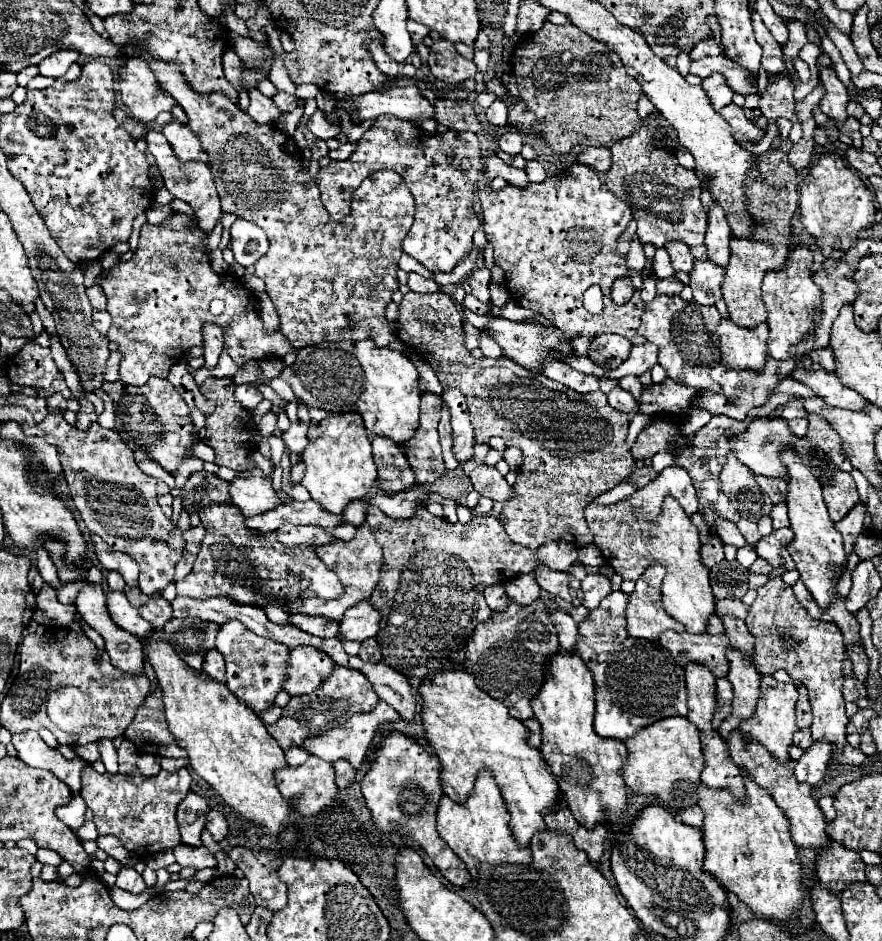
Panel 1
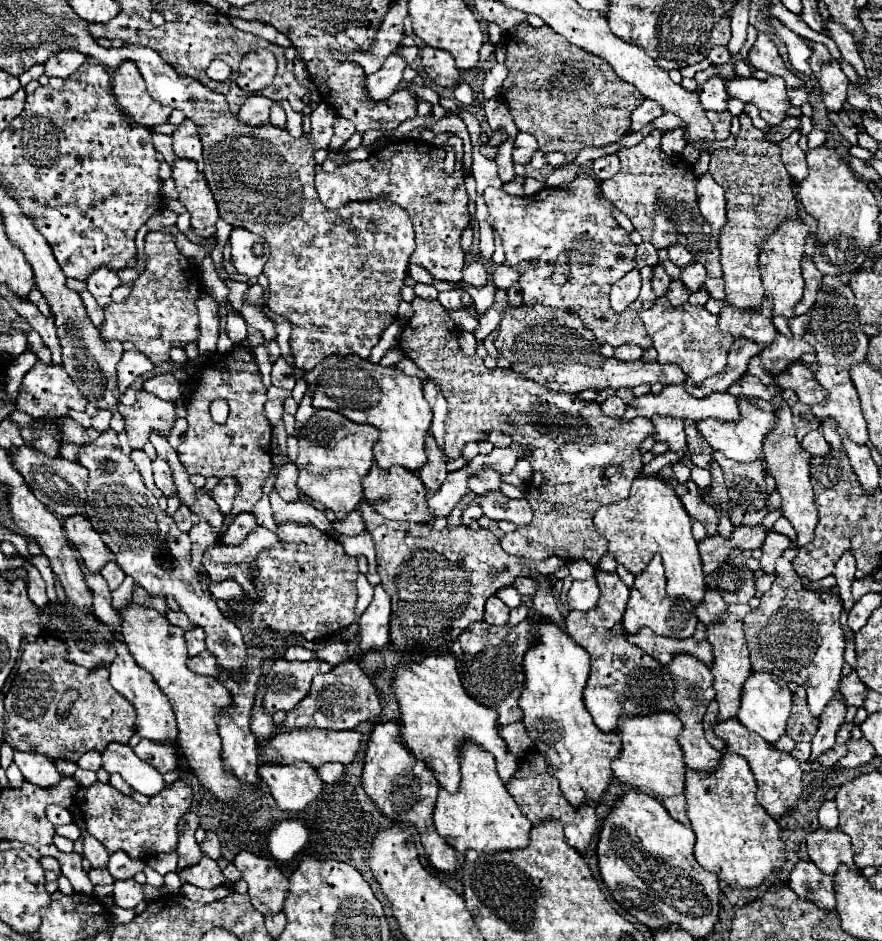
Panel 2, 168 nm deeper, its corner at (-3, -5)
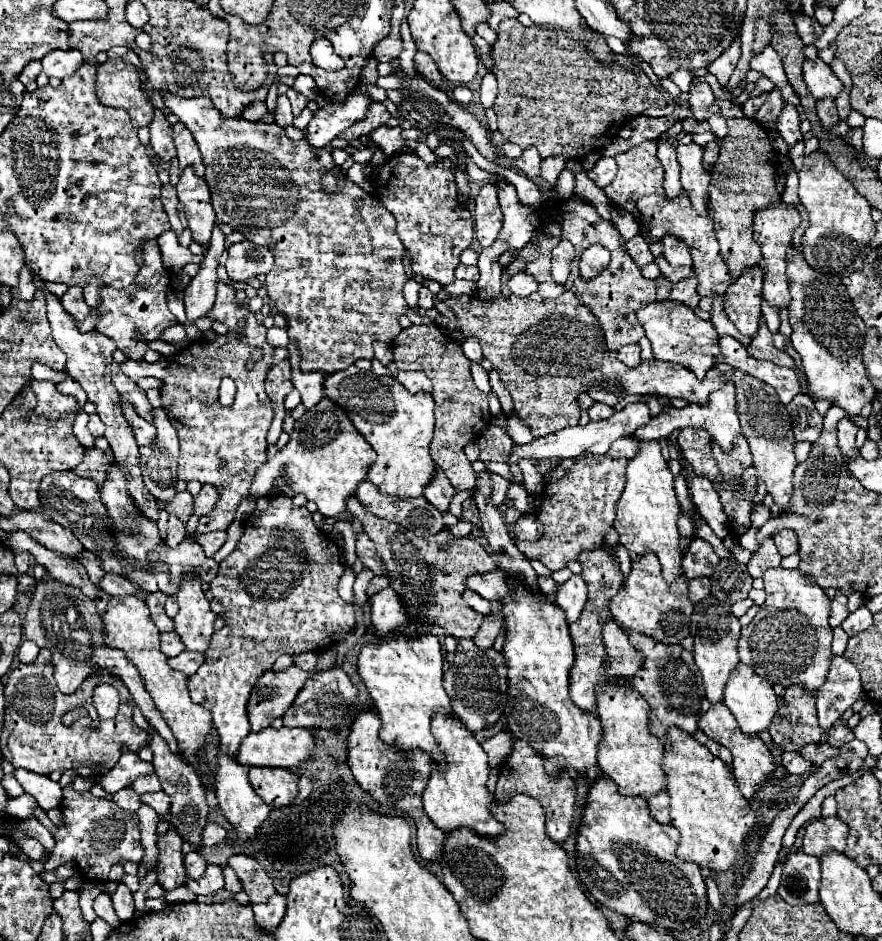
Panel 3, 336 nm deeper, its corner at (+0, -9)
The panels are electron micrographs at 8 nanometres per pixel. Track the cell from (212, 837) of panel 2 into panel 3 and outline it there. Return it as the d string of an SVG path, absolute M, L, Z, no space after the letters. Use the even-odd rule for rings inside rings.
M189 851L183 859L183 865L185 865L185 871L187 871L187 879L199 879L203 873L205 873L205 865L207 861L203 859L201 853L193 853Z

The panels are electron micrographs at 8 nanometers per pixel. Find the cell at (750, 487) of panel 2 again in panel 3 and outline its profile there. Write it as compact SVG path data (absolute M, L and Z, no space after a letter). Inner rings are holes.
M739 435L733 441L733 449L729 453L725 453L717 443L711 443L711 449L713 449L713 457L715 457L715 461L727 481L731 481L731 479L737 481L739 475L743 473L743 469L753 463L751 453L749 453L749 445L743 435Z

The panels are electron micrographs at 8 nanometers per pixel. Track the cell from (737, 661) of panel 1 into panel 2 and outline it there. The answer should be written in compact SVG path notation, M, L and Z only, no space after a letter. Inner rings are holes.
M726 613L724 615L724 625L714 625L712 629L708 629L708 641L712 643L714 655L716 655L716 661L712 665L712 675L714 675L716 699L720 701L718 721L728 721L728 717L734 719L738 715L744 681L752 675L750 653L748 653L748 645L746 645L746 639L744 639L744 631L742 631L742 621L732 617L730 613Z

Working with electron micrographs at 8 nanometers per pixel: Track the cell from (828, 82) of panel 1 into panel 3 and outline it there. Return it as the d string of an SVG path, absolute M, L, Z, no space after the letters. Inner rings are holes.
M805 59L803 63L803 77L805 83L815 99L821 97L837 97L843 89L843 83L833 73L833 69L823 59Z

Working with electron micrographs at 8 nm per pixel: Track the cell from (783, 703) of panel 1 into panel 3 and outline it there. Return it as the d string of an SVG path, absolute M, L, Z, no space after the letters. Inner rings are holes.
M739 663L731 675L729 675L729 681L725 685L725 691L723 691L723 703L729 707L729 711L733 713L733 717L737 719L739 727L743 733L749 733L749 735L757 735L759 731L767 729L773 715L777 713L777 695L773 691L773 687L769 685L767 679L759 677L749 665L745 663Z

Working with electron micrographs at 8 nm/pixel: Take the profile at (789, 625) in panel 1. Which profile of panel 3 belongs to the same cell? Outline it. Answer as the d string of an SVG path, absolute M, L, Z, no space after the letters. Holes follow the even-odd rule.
M767 569L763 581L767 599L753 621L747 627L741 627L737 643L739 659L745 661L745 665L751 665L755 673L765 677L771 685L777 683L787 687L787 681L803 683L811 693L817 693L821 681L825 681L831 657L831 601L825 591L815 581L809 581L809 575L803 575L799 569Z

